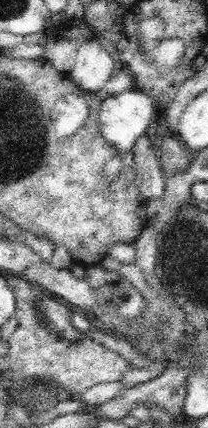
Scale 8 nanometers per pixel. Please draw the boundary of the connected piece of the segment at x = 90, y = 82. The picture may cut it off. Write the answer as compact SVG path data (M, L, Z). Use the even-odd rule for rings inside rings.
M96 36L85 40L76 53L70 78L81 92L96 92L104 89L104 85L113 75L113 57L104 48L105 43Z

